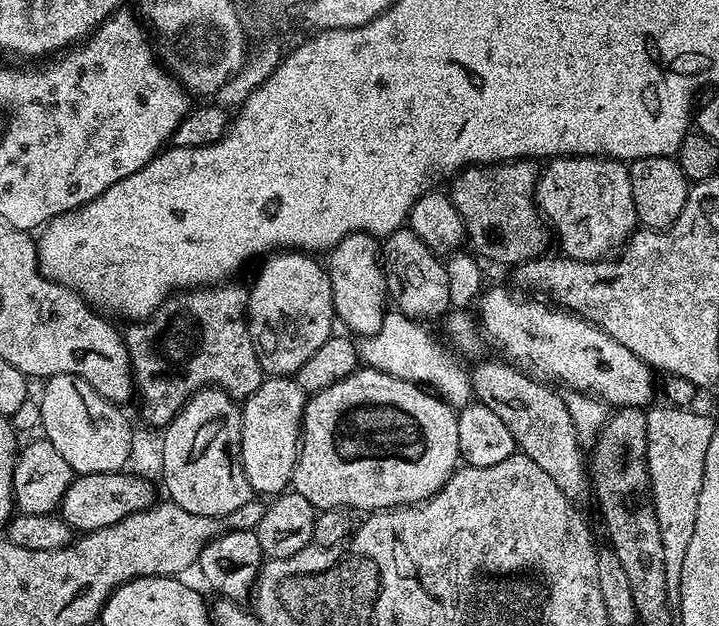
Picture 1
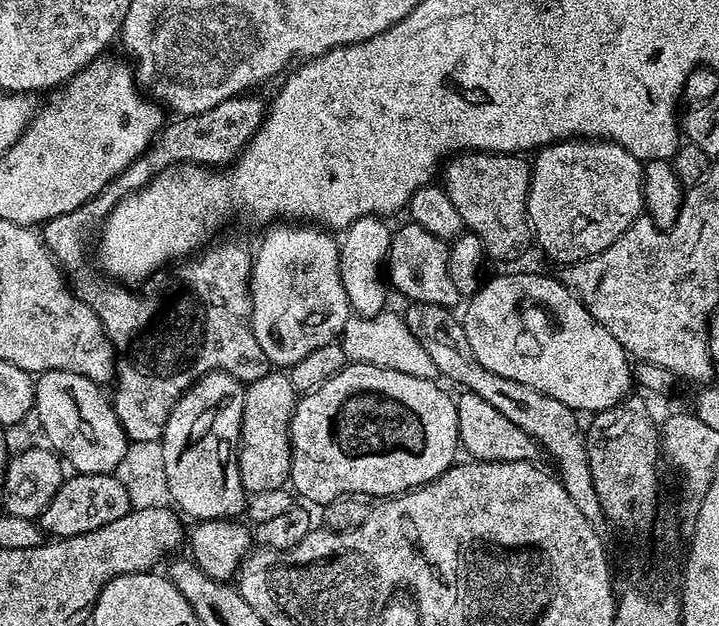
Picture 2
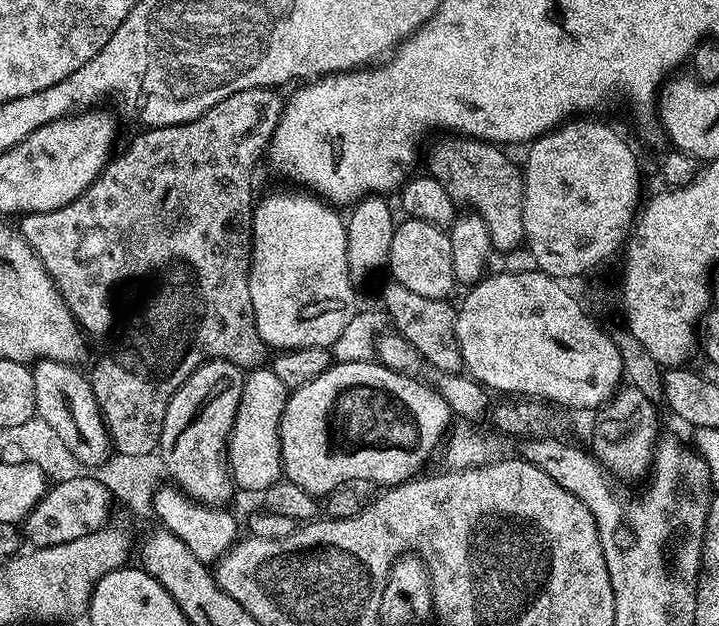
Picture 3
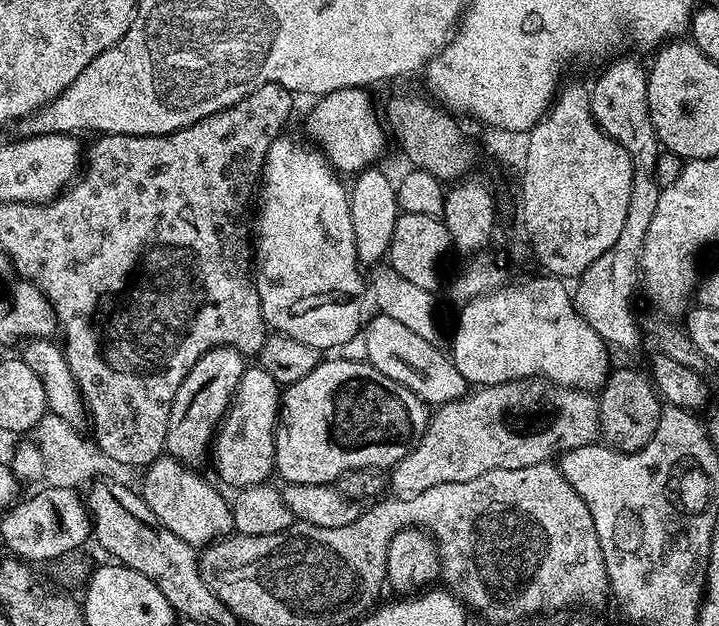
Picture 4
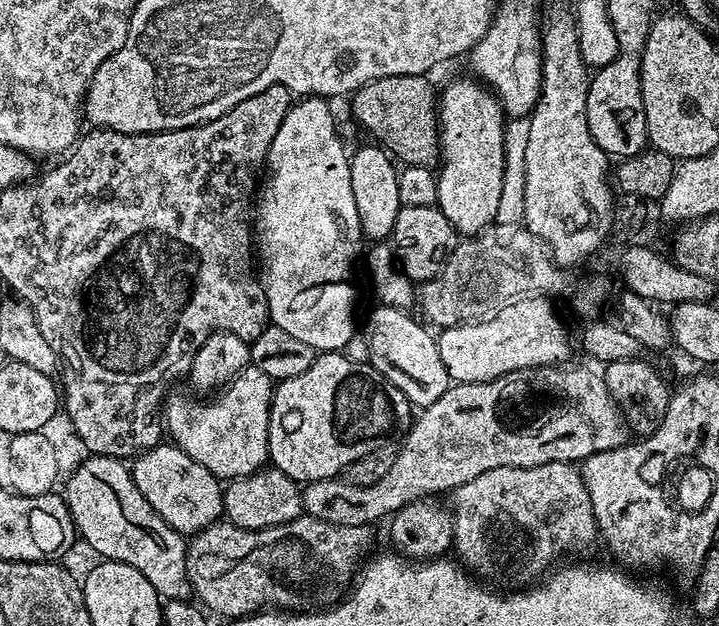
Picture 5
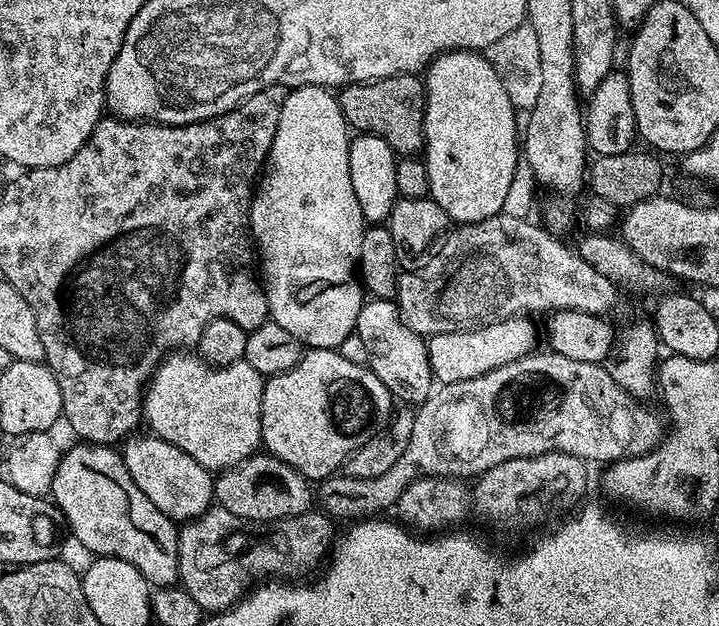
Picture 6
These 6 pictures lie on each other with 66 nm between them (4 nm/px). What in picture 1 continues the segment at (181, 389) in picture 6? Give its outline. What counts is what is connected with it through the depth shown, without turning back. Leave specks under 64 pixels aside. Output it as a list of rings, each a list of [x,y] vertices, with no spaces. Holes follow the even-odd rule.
[[[268,376],[254,394],[243,401],[240,417],[240,464],[253,493],[275,498],[291,485],[296,459],[300,453],[300,429],[304,423],[306,393],[295,378]]]

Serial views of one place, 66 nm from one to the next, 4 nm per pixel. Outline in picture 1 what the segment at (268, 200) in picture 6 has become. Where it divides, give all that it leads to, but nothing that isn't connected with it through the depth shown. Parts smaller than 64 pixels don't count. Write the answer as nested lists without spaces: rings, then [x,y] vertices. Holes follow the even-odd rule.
[[[299,250],[277,251],[259,265],[260,273],[250,284],[248,329],[258,362],[268,376],[291,377],[322,342],[334,335],[332,324],[337,319],[328,269],[316,260],[315,255]]]

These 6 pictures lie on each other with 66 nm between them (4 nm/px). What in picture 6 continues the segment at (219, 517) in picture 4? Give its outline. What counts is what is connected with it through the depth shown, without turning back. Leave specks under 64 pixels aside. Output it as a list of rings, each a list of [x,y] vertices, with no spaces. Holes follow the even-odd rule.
[[[133,434],[123,441],[122,455],[134,486],[162,510],[174,522],[196,520],[214,504],[214,476],[209,469],[203,468],[190,454],[178,450],[161,436]]]

